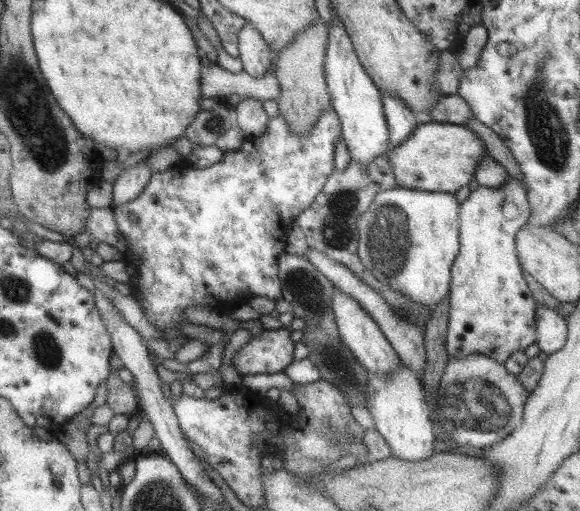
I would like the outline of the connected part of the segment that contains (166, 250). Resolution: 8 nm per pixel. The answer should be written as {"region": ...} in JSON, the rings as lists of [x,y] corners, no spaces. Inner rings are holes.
{"region":[[[331,108],[319,116],[319,121],[313,126],[311,131],[305,135],[294,135],[288,130],[287,122],[284,117],[279,114],[270,118],[269,125],[265,135],[261,137],[250,137],[246,140],[243,147],[233,151],[226,151],[222,160],[217,164],[203,169],[195,169],[187,167],[187,169],[179,167],[171,167],[169,170],[152,173],[149,183],[142,189],[141,195],[133,201],[128,201],[123,205],[114,206],[115,223],[118,231],[125,238],[127,247],[128,263],[135,269],[136,275],[133,285],[136,296],[143,298],[143,303],[140,304],[147,321],[161,330],[162,338],[167,341],[173,341],[183,337],[179,331],[179,325],[183,324],[183,314],[187,307],[205,307],[206,305],[214,306],[216,309],[223,309],[223,302],[233,303],[239,297],[249,298],[249,296],[266,297],[270,300],[278,301],[281,298],[282,289],[279,279],[279,255],[285,252],[286,249],[286,231],[289,230],[295,223],[296,217],[306,210],[315,197],[325,185],[329,174],[334,170],[334,147],[338,137],[342,135],[342,127],[337,112]]]}

